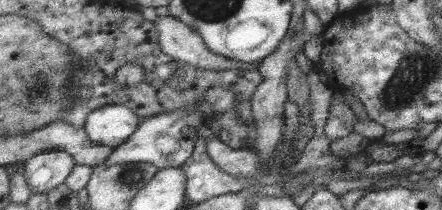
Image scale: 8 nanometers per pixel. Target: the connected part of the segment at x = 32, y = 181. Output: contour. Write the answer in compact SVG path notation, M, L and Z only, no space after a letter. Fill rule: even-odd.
M50 149L26 161L26 178L34 193L46 193L64 184L77 160L65 150Z

